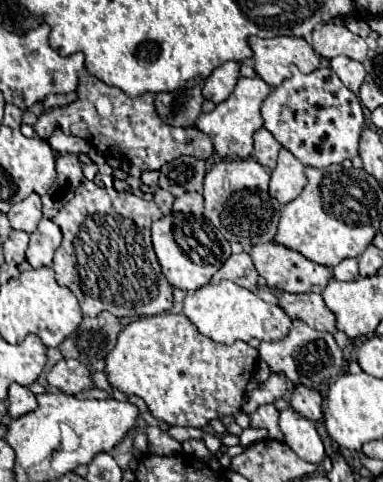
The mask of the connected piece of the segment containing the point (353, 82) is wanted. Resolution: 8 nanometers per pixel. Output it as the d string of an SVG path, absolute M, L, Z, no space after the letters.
M340 55L340 57L334 57L334 59L330 61L330 67L332 67L332 71L340 77L340 81L342 81L352 93L358 93L360 85L364 83L364 77L366 77L366 71L364 71L362 63L354 61L354 59L350 59L350 57Z

